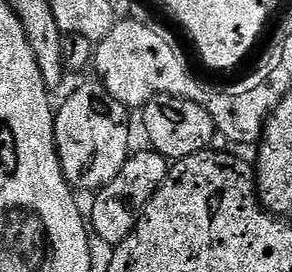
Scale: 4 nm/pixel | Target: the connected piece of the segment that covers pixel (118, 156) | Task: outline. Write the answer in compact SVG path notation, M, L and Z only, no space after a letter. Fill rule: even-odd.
M99 82L81 83L76 92L67 93L66 99L56 112L56 149L64 176L76 190L105 188L130 155L127 128L130 110Z

